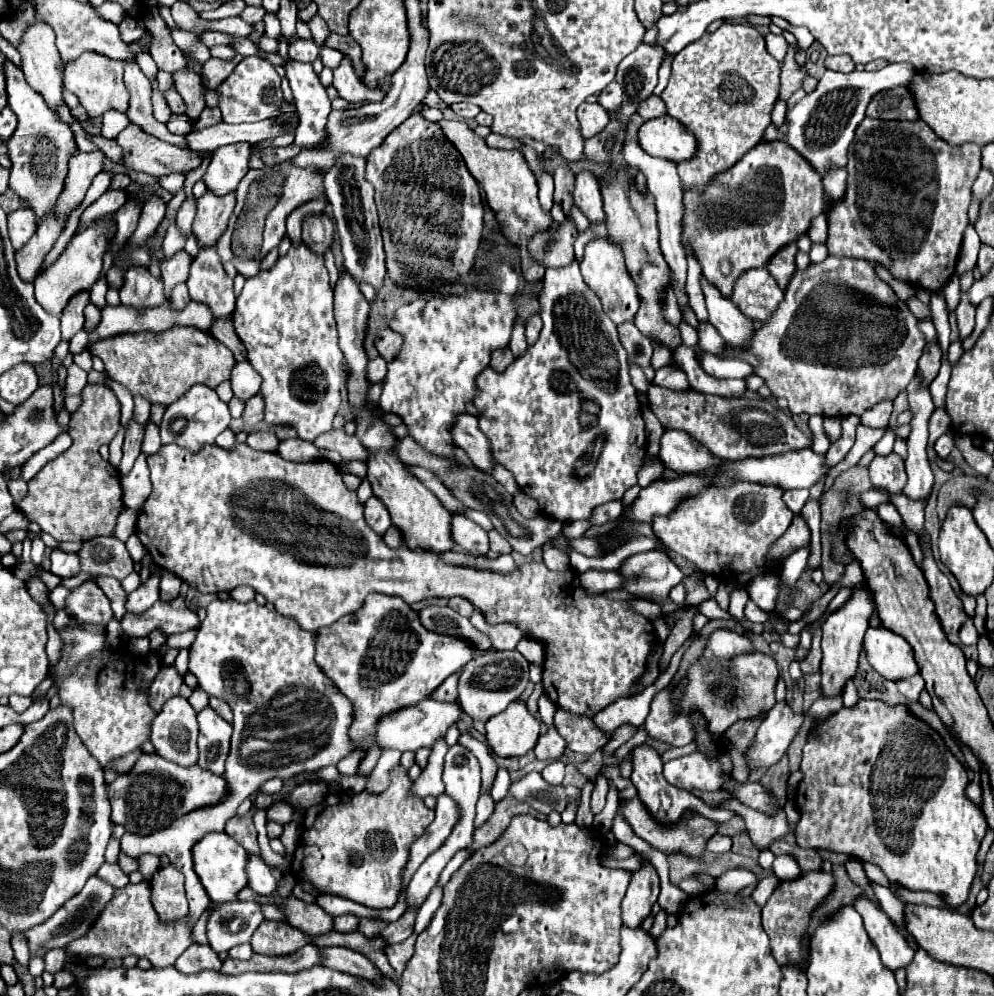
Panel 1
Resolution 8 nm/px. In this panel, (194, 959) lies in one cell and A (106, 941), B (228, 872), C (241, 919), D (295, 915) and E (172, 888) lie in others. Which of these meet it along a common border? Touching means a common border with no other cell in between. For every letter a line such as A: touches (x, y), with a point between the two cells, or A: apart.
A: touches (182, 953)
B: apart
C: touches (212, 948)
D: apart
E: apart

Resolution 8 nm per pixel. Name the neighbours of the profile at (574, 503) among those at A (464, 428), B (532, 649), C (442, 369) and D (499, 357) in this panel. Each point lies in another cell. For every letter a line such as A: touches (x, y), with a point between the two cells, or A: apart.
A: touches (486, 439)
B: apart
C: touches (475, 379)
D: touches (504, 368)

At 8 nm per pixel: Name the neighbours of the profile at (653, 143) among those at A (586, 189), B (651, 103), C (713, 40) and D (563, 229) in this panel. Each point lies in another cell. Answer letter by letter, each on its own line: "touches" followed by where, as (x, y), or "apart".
A: apart
B: touches (656, 117)
C: touches (689, 132)
D: apart

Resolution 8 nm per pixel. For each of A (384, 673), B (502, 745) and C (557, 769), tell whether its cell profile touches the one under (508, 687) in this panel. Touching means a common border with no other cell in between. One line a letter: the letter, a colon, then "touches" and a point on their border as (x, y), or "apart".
A: touches (466, 662)
B: touches (503, 709)
C: apart

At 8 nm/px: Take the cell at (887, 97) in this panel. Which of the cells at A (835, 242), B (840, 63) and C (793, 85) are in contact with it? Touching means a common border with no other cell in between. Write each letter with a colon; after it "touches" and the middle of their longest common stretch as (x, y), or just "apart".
A: touches (891, 120)
B: apart
C: apart

